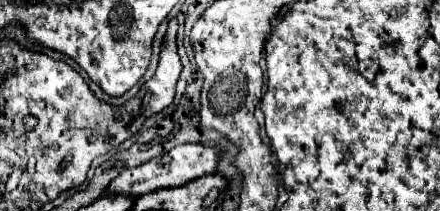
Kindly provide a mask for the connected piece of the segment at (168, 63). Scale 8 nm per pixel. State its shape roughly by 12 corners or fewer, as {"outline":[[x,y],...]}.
{"outline":[[178,22],[168,32],[158,62],[158,110],[172,104],[182,64],[176,54]]}

